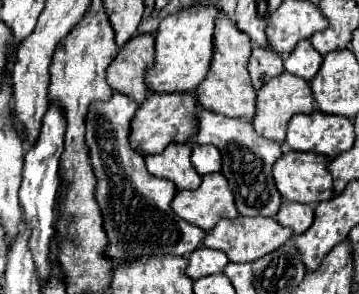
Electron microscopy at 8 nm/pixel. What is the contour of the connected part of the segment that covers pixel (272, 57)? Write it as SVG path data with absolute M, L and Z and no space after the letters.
M253 46L251 58L249 58L249 72L251 72L251 82L253 82L253 86L257 90L267 80L281 74L281 70L283 70L283 60L281 60L281 56L277 52Z

